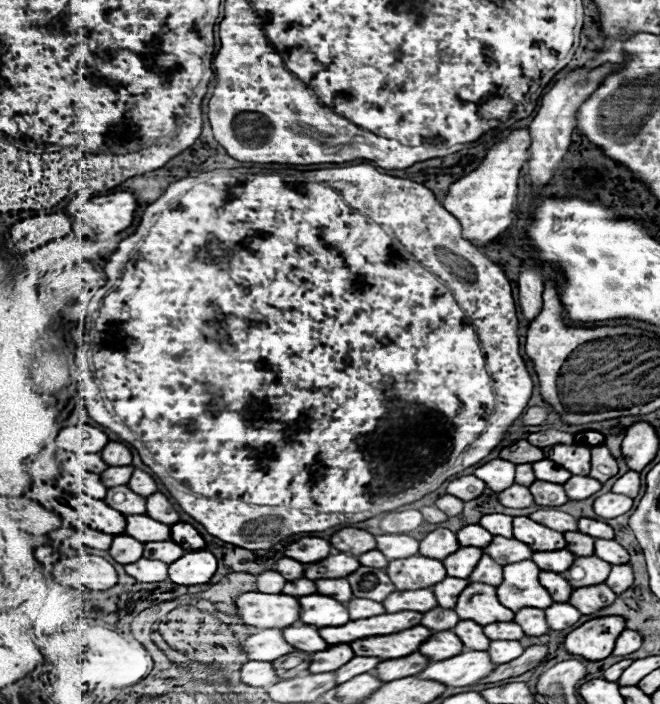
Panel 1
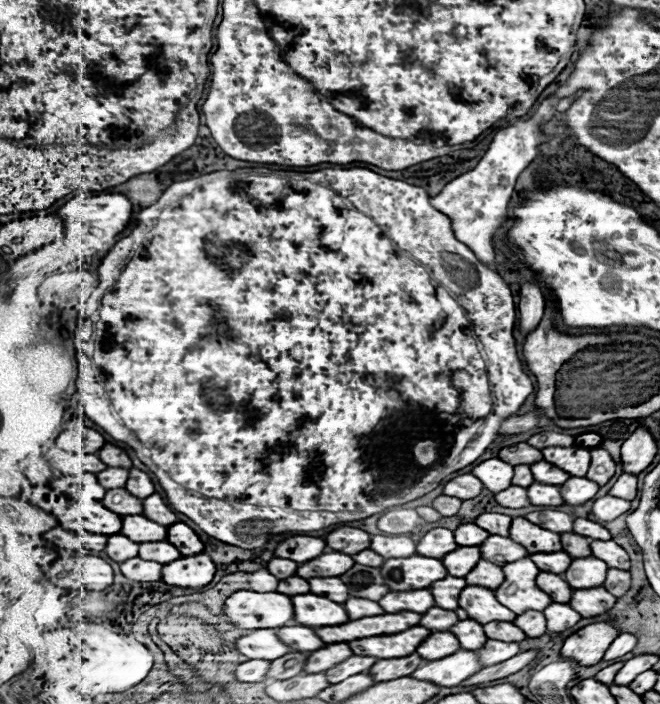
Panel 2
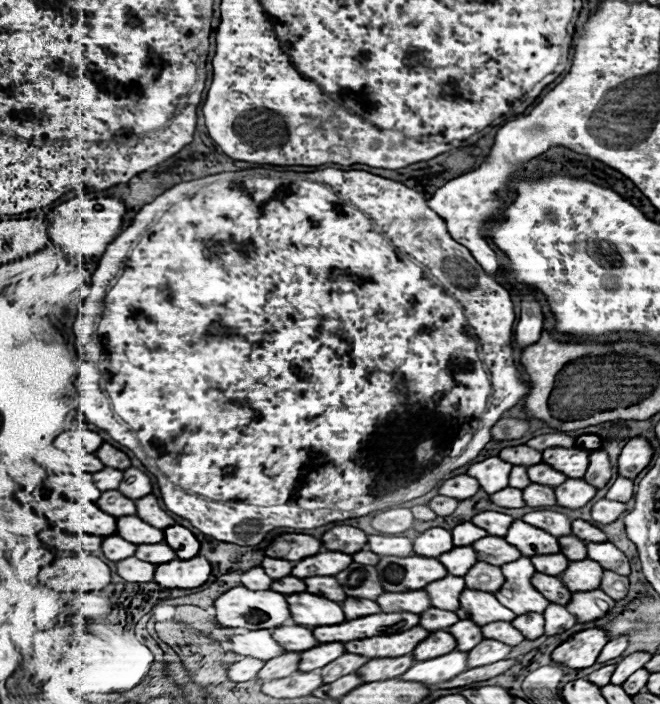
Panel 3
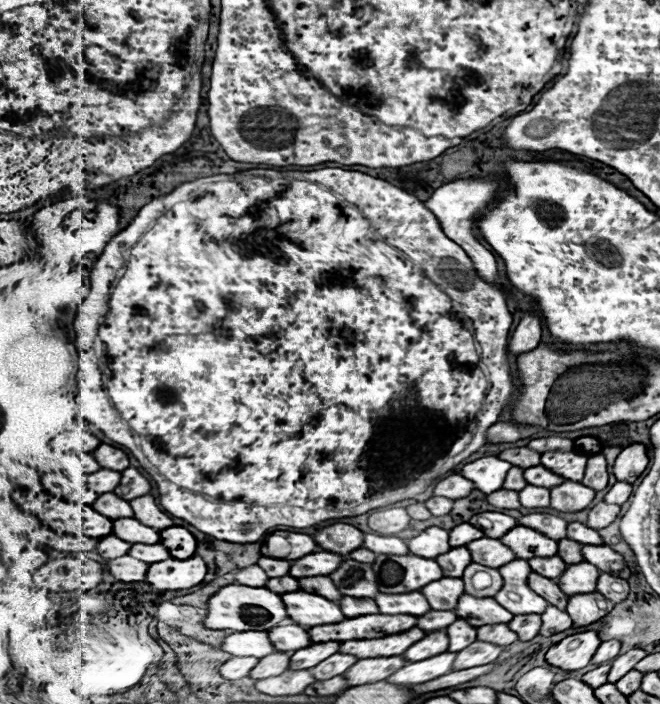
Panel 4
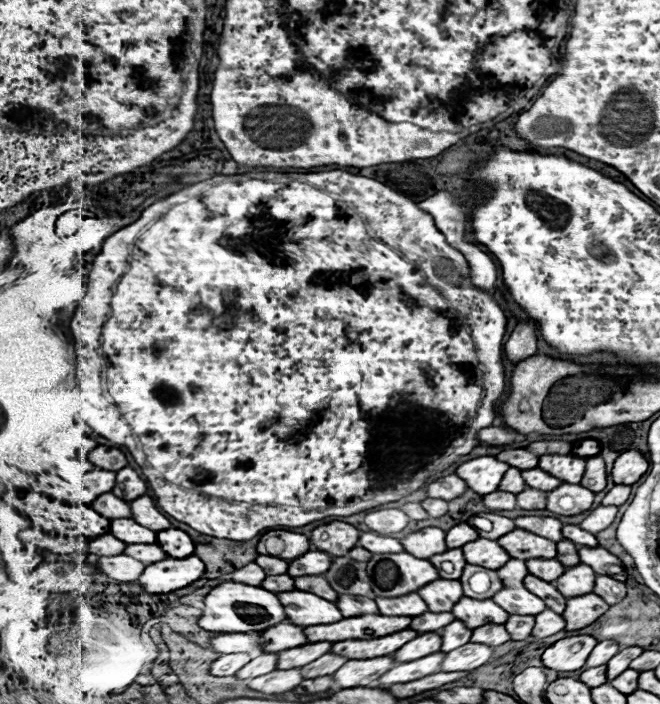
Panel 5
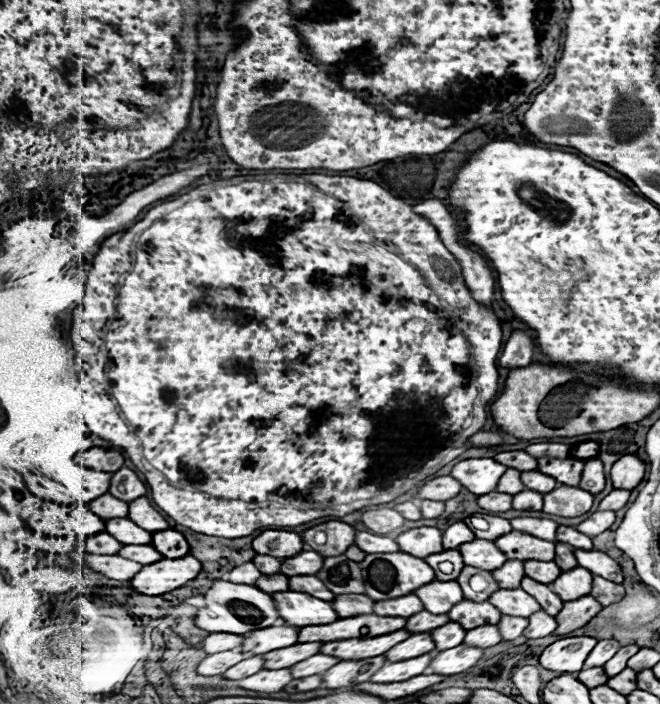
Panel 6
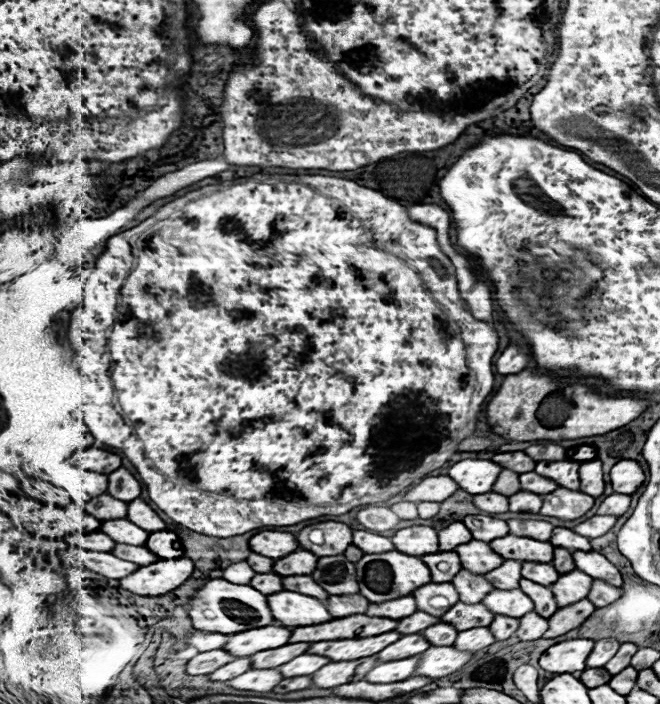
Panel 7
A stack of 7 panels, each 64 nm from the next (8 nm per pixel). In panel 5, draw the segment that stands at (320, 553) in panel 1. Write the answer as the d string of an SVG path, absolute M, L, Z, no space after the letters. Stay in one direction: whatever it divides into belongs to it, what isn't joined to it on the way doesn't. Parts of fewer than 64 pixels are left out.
M270 530L270 532L266 532L266 534L264 534L264 540L262 540L262 542L260 542L260 546L258 546L258 550L260 550L260 552L268 554L268 550L266 550L266 540L268 540L268 538L272 538L272 536L278 536L278 538L286 544L286 546L284 546L284 550L278 554L278 556L284 556L284 560L292 560L292 558L302 556L304 552L312 550L310 540L308 540L308 536L304 536L304 534L286 532L286 530Z

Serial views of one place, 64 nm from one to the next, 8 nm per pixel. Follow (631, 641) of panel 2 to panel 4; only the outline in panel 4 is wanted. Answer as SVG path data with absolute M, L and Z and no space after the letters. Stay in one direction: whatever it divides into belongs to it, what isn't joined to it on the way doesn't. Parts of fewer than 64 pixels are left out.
M608 640L608 642L602 642L600 648L596 650L594 658L592 658L592 664L602 664L602 662L608 662L608 660L614 660L618 654L620 654L620 640Z

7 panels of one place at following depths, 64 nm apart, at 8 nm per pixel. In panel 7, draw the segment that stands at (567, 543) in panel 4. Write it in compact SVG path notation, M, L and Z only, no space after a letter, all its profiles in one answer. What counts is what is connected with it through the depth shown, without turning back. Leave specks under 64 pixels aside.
M554 548L554 560L552 560L554 568L564 574L564 572L572 572L576 566L574 566L574 560L572 560L572 554L566 550L566 548Z

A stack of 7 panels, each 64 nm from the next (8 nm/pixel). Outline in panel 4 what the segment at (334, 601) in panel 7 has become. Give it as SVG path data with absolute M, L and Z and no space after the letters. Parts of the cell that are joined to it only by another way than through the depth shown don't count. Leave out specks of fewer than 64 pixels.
M344 596L338 604L340 604L346 618L364 616L368 612L378 612L378 606L376 606L374 600L358 600L358 598L352 598L352 596Z

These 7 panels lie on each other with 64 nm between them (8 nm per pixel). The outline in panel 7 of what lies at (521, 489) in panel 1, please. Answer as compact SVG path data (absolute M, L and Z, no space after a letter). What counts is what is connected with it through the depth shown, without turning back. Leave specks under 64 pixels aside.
M488 492L484 496L474 496L474 504L488 514L508 512L508 496L496 494L496 492Z

